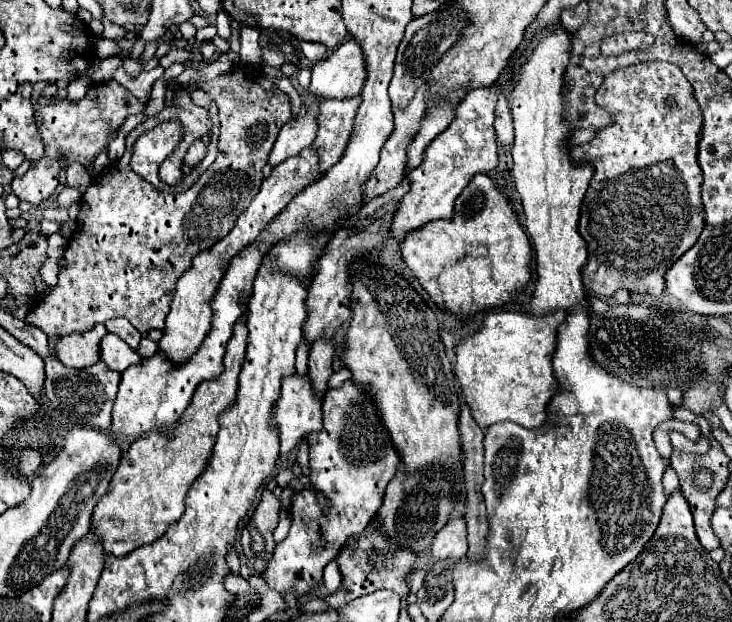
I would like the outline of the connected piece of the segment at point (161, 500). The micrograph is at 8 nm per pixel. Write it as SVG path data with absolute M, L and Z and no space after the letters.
M243 320L243 322L237 322L237 326L233 330L233 336L231 336L231 340L227 344L223 374L219 378L215 378L215 380L201 382L195 388L195 394L193 394L189 406L185 408L183 418L169 432L169 436L163 430L151 430L151 432L147 432L145 438L139 438L139 440L131 442L131 446L123 452L121 464L119 464L117 472L113 474L109 490L99 500L99 504L95 506L93 520L91 520L91 526L95 528L95 534L101 538L101 544L103 544L105 552L109 552L109 554L129 554L139 546L151 544L157 538L161 538L161 534L169 528L169 524L177 522L177 518L183 516L185 496L187 496L191 484L195 482L195 478L205 470L205 464L207 464L207 460L211 456L213 442L215 442L217 430L219 430L219 416L235 400L237 378L239 378L239 372L241 372L241 362L245 358L245 346L247 346L247 328L245 328L245 320Z

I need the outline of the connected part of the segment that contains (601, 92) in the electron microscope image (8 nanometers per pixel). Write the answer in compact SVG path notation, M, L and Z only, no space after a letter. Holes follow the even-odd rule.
M647 62L647 64L637 64L637 66L629 66L625 70L615 70L611 74L605 76L603 84L599 86L597 94L595 94L595 102L597 106L601 106L603 110L607 110L613 118L613 124L597 130L595 138L583 146L577 146L571 150L571 160L573 164L579 162L587 162L589 166L593 166L593 178L589 182L589 190L583 198L581 204L581 216L579 216L579 234L583 236L583 240L587 242L589 248L589 260L583 266L583 284L587 290L591 290L597 296L613 296L619 288L625 288L629 292L641 292L641 294L651 294L651 296L661 296L665 290L665 280L663 274L673 266L675 260L679 260L691 246L695 246L699 234L703 232L703 204L701 204L701 182L703 182L703 174L699 170L699 162L697 162L697 152L699 152L699 138L701 138L701 128L703 128L703 114L701 108L693 96L693 86L689 84L689 80L683 76L683 72L679 68L675 68L669 62ZM667 98L673 98L673 106L667 106Z

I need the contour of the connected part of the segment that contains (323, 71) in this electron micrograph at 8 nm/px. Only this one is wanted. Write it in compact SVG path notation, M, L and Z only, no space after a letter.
M347 40L347 44L341 44L337 46L325 60L319 60L313 68L313 78L311 78L311 84L307 88L307 92L313 96L313 94L319 94L319 98L323 100L331 100L331 98L353 98L353 96L359 96L361 88L363 88L363 82L365 82L365 62L363 62L363 52L361 48L353 42L353 40Z

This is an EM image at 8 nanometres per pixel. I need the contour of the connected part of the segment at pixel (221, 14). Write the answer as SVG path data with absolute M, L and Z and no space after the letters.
M221 8L217 12L217 18L215 22L215 26L217 28L217 34L221 36L221 38L229 38L229 34L231 34L231 16Z

